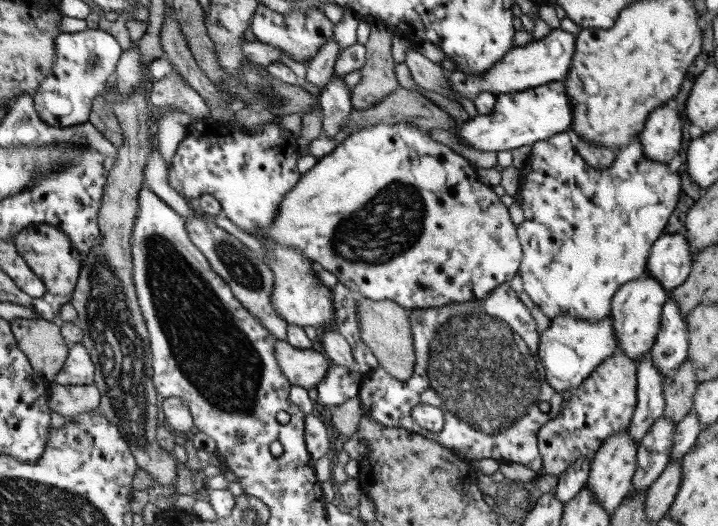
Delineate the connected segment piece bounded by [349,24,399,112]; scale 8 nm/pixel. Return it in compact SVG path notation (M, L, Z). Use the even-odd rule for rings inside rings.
M381 24L370 26L370 33L367 42L364 44L366 48L364 54L364 63L359 72L362 74L360 82L350 90L351 108L357 112L363 112L372 108L374 104L379 103L387 97L391 92L399 88L395 74L395 65L390 55L391 34L387 31L387 27L383 28Z

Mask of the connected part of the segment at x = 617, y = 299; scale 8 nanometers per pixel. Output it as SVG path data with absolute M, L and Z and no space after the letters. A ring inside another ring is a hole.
M646 273L635 280L629 280L621 285L611 297L610 316L616 346L629 360L635 362L645 357L653 346L658 329L660 312L667 300L669 291L663 288L654 278Z

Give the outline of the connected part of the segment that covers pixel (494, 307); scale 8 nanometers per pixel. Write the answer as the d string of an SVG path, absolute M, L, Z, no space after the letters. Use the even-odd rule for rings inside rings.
M508 283L493 288L481 300L447 303L433 308L418 308L408 314L415 364L412 375L404 381L391 378L378 367L362 373L357 398L364 415L383 426L406 428L434 440L459 458L481 460L493 458L499 464L517 463L536 473L542 467L542 458L536 443L540 426L555 418L561 410L566 393L553 390L546 383L543 366L538 360L538 335L525 305ZM547 402L549 411L541 413L537 404ZM418 404L439 408L444 424L439 432L431 432L413 422L411 409Z

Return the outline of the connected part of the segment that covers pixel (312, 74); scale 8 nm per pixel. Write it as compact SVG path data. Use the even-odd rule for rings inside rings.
M332 38L326 40L318 53L305 64L304 80L313 83L315 86L327 85L330 77L335 73L334 64L339 50L340 48Z

